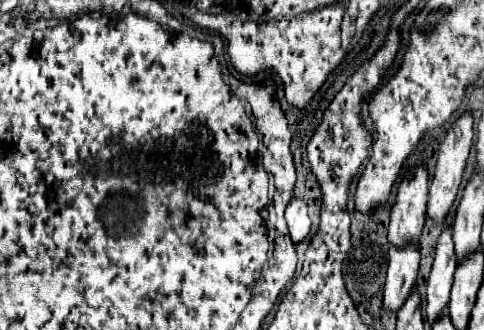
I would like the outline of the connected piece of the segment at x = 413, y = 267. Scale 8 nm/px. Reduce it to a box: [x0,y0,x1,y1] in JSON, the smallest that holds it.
[383,245,419,311]

